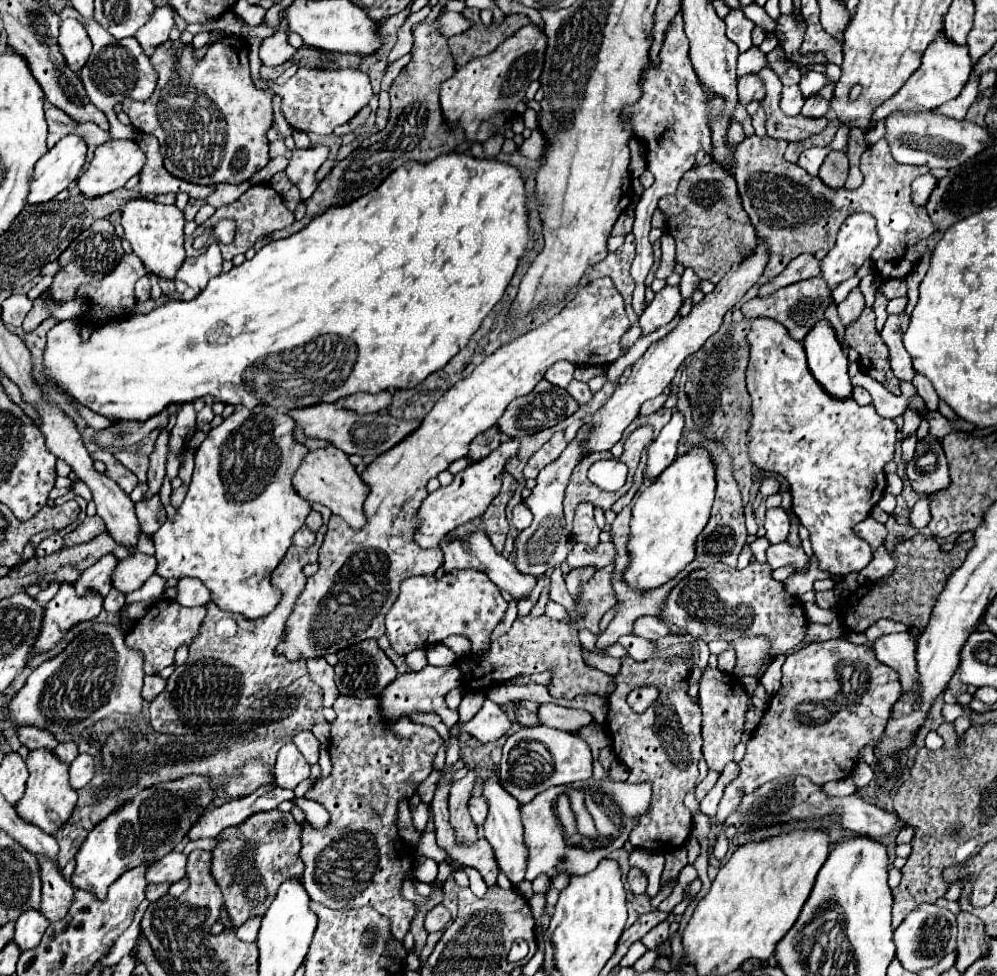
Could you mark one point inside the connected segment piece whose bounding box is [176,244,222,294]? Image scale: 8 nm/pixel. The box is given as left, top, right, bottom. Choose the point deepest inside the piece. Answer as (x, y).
(196, 272)

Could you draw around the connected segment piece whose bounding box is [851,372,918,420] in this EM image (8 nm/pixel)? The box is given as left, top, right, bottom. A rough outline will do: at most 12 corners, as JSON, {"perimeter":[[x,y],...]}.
{"perimeter":[[863,372],[851,378],[853,386],[868,390],[878,414],[893,420],[918,396],[908,381],[902,393],[890,396],[880,383]]}

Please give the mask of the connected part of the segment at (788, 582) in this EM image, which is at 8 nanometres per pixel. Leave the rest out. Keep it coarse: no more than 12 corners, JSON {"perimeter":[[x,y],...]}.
{"perimeter":[[814,555],[806,574],[795,572],[784,586],[799,598],[813,590],[816,580],[833,579],[832,574],[819,569]]}

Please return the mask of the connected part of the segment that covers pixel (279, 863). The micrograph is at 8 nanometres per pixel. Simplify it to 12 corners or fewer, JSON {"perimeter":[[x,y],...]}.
{"perimeter":[[270,810],[222,830],[212,876],[232,926],[302,876],[300,824]]}

